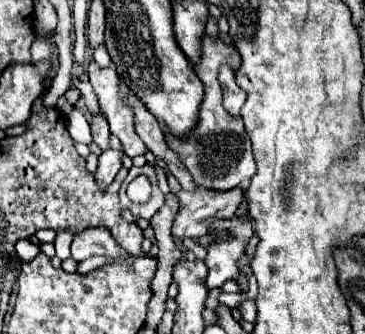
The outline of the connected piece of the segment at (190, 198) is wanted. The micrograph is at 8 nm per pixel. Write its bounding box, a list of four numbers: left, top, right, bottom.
[173,186,243,238]

